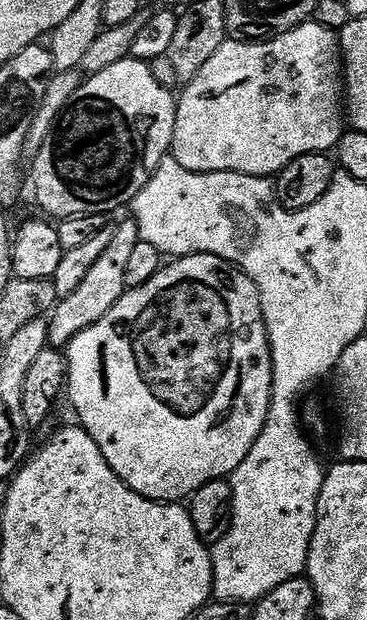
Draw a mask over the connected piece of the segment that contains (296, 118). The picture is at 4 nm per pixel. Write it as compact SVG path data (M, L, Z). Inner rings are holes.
M306 22L299 25L298 28L284 32L282 36L274 36L264 42L246 42L241 38L226 39L225 44L219 46L219 50L215 50L215 54L211 54L207 62L203 62L203 70L199 70L199 74L195 74L195 78L188 81L180 92L177 100L177 117L175 118L171 156L172 159L179 162L179 166L192 172L238 172L254 178L273 178L280 174L291 161L303 154L308 152L332 153L336 149L341 133L347 128L347 112L343 107L341 41L338 33L316 22Z

